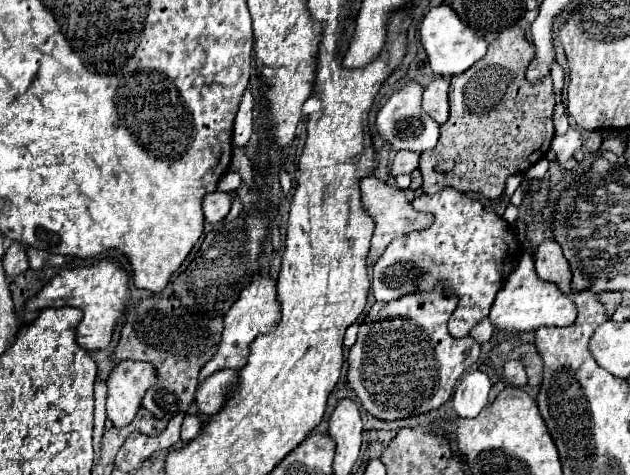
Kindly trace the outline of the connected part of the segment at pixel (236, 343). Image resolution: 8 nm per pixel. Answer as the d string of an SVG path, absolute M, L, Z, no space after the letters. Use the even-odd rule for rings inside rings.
M254 274L254 278L250 280L250 284L242 290L242 294L238 296L238 302L234 302L234 306L228 310L226 320L224 320L224 334L222 334L222 342L218 346L216 356L202 368L200 372L200 380L208 378L210 374L222 370L222 368L230 368L230 370L240 370L242 364L246 362L246 354L248 354L248 346L250 342L260 334L270 330L270 326L274 326L274 322L278 322L278 294L276 294L276 280L270 274Z

